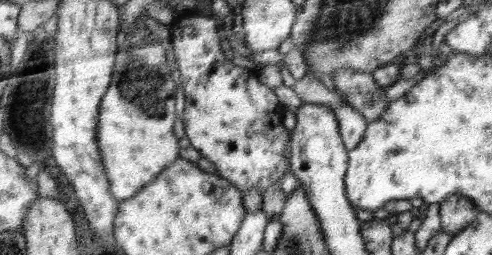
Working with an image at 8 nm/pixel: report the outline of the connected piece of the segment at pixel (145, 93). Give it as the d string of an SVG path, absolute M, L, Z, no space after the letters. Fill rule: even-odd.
M147 28L140 33L148 33L150 40L140 38L120 44L115 55L112 78L98 109L98 126L96 139L104 174L108 178L108 190L118 201L134 197L144 185L152 181L157 174L166 169L179 156L179 140L173 132L176 119L174 97L175 83L171 72L162 66L162 72L142 70L136 66L136 52L156 46L157 38ZM134 62L134 64L132 64Z

